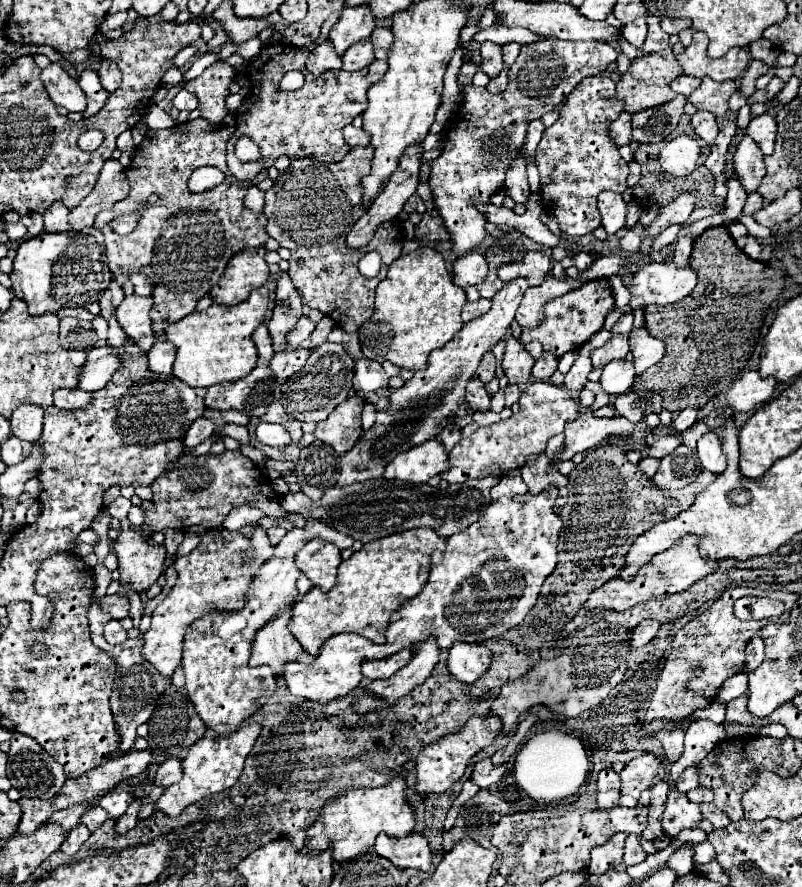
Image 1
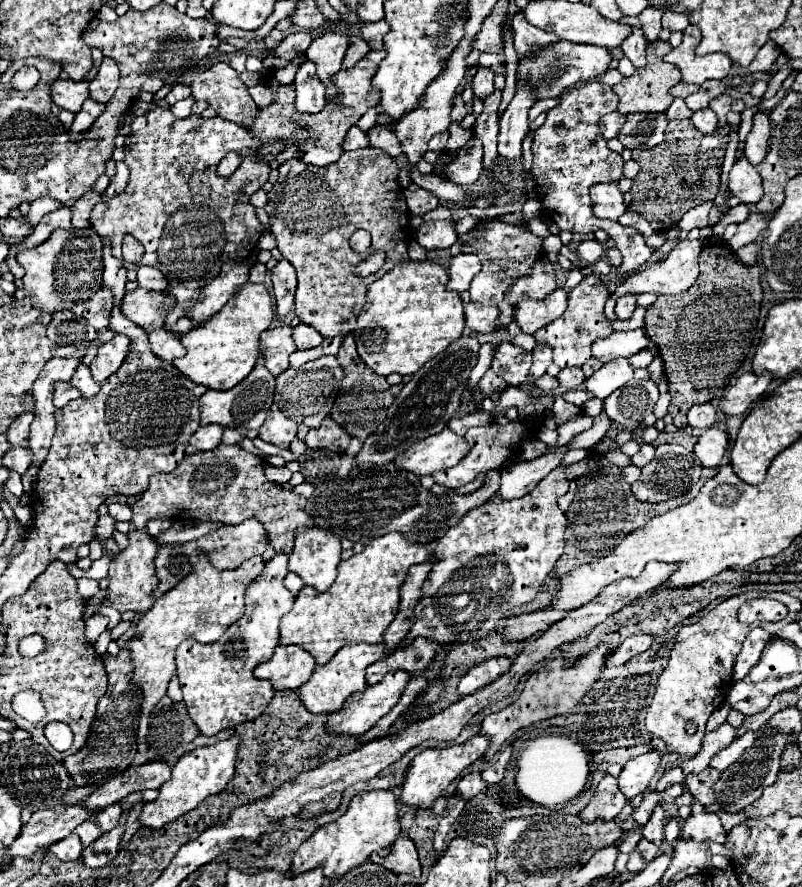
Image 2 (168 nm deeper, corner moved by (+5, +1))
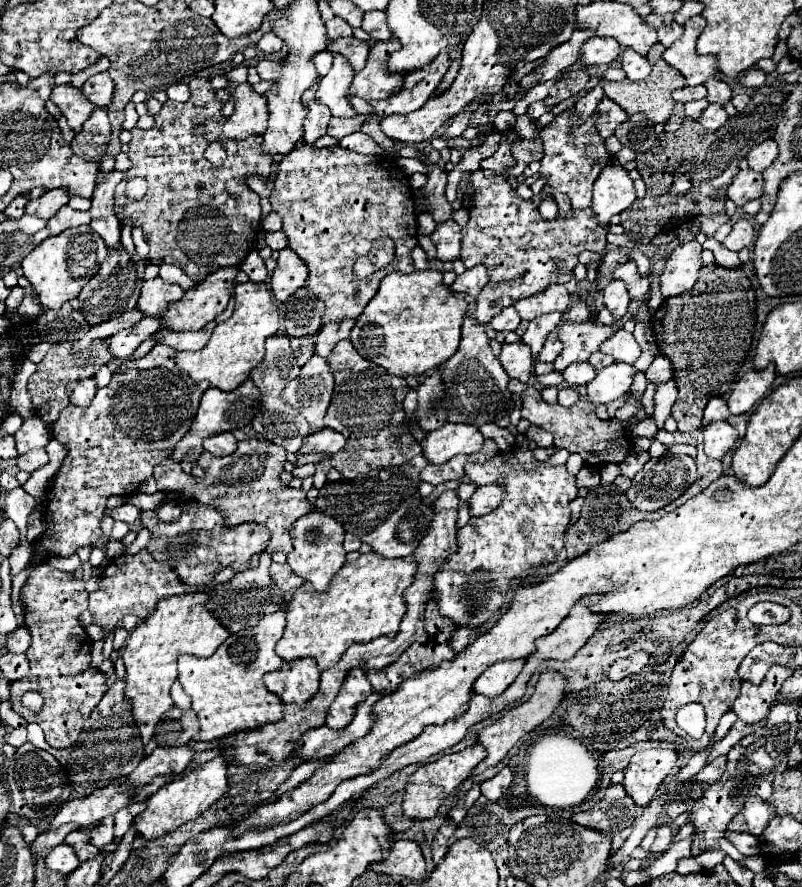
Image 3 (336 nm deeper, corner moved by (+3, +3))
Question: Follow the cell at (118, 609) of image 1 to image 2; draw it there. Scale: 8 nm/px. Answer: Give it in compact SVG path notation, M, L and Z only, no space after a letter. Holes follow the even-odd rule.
M131 531L129 533L129 547L111 559L109 587L107 587L105 601L109 605L113 605L119 613L125 613L125 611L145 613L153 607L153 603L155 603L153 591L159 585L159 579L157 579L157 573L153 567L153 555L157 553L157 547L159 547L159 543L155 543L151 535L147 535L143 531Z

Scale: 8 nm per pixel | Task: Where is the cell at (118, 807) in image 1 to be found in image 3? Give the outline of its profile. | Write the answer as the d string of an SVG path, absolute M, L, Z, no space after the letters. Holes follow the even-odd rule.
M105 817L99 825L95 825L89 831L89 841L93 845L97 845L99 849L103 849L107 843L113 841L113 817Z

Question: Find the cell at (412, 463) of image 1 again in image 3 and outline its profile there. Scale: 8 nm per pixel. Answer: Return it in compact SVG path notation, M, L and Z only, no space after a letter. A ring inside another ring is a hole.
M445 423L441 429L427 433L419 445L423 449L423 457L427 457L431 465L443 465L455 455L479 453L483 435L473 425Z

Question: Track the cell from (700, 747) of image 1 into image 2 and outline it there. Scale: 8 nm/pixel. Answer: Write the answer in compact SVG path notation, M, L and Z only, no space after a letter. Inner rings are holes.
M725 703L723 707L719 707L719 709L717 709L717 711L709 717L709 723L707 723L707 733L709 733L709 731L713 731L713 729L717 729L721 723L725 723L729 709L731 709L731 707Z

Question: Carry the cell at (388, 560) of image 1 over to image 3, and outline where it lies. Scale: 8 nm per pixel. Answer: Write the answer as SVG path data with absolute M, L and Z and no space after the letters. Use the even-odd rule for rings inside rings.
M371 551L353 563L345 563L325 593L317 593L313 585L303 583L289 601L287 627L277 643L277 655L283 661L313 657L323 671L335 665L353 643L367 643L381 635L395 637L407 609L403 591L411 585L415 571L413 559L387 559Z

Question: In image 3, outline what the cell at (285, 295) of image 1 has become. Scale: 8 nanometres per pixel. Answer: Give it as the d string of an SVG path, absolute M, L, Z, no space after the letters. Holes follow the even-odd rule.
M281 249L277 267L271 275L271 289L277 301L287 301L287 297L295 295L307 279L307 267L305 263L289 249Z

